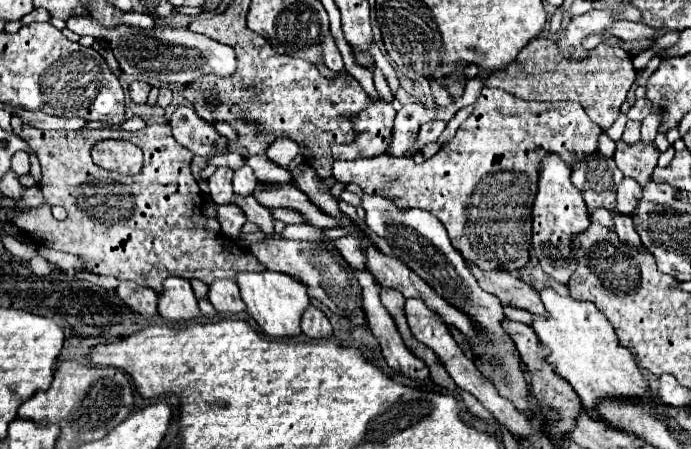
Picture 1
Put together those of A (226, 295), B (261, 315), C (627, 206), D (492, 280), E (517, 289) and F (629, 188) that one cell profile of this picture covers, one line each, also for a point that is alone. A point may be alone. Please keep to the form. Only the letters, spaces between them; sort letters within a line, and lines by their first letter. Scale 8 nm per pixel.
A
B
C F
D E

